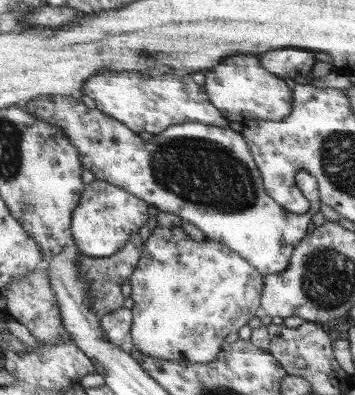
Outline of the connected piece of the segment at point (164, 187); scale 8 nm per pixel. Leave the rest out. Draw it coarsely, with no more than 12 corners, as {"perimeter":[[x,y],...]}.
{"perimeter":[[75,97],[27,113],[83,169],[170,211],[264,276],[321,211],[267,193],[240,132],[187,123],[150,140]]}

